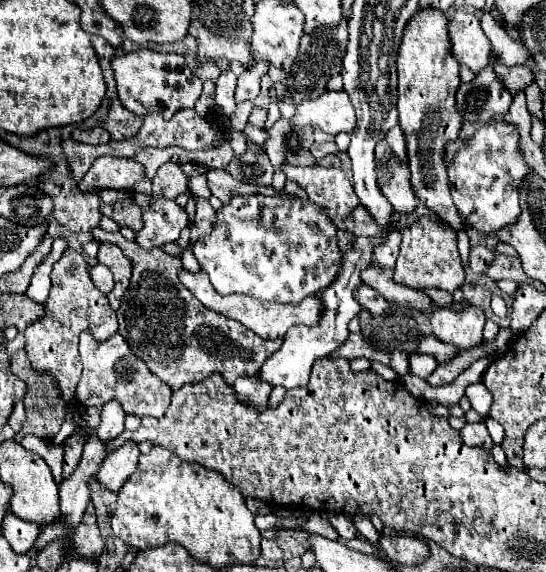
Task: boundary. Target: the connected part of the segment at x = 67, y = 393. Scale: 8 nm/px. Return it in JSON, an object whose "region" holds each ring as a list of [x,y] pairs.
{"region":[[[73,249],[65,251],[65,255],[53,265],[53,271],[51,271],[53,287],[51,287],[49,299],[45,301],[47,315],[39,319],[39,323],[33,323],[31,327],[27,327],[27,333],[25,333],[27,337],[25,349],[33,367],[51,371],[51,375],[55,375],[61,387],[61,395],[67,403],[73,399],[77,383],[81,379],[81,371],[83,371],[79,351],[77,351],[79,333],[91,331],[95,339],[99,341],[109,339],[111,335],[117,333],[115,311],[111,309],[107,297],[91,283],[87,275],[87,267],[89,263],[81,253]]]}

